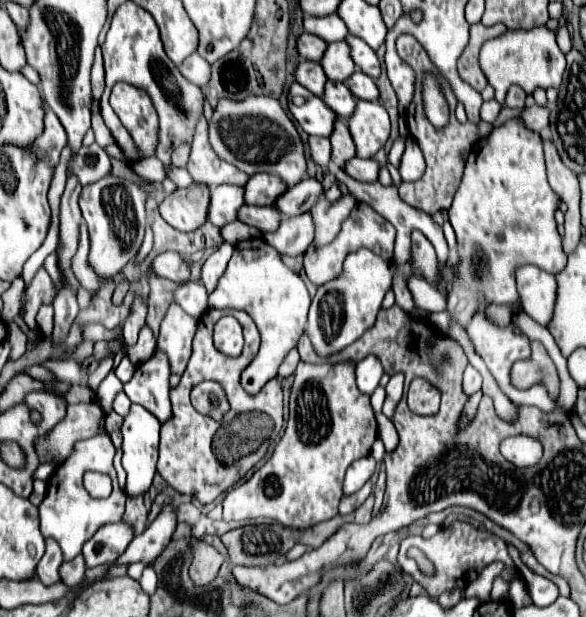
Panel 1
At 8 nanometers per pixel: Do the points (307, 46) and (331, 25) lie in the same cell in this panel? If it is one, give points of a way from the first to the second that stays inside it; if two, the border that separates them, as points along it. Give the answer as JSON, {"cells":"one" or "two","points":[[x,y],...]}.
{"cells":"two","points":[[301,31],[311,33],[312,35],[317,35],[320,39],[323,39],[327,43]]}

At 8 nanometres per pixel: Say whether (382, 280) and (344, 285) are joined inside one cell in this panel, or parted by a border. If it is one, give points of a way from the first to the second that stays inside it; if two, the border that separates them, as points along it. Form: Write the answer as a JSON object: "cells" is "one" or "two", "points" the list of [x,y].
{"cells":"one","points":[[363,281]]}

